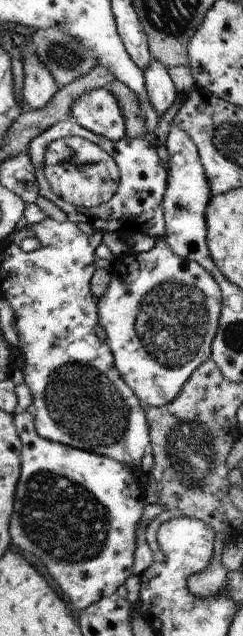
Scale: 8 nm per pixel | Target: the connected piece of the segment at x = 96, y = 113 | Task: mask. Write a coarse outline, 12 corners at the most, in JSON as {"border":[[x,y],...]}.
{"border":[[107,86],[82,93],[70,118],[96,135],[126,136],[118,99]]}

